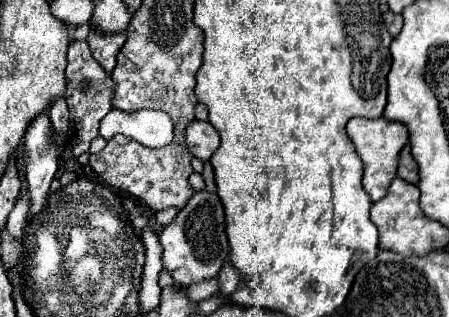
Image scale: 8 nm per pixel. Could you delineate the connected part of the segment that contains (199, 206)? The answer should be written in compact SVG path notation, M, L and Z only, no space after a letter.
M194 192L192 200L176 214L176 218L160 232L162 244L162 264L164 270L170 272L174 284L180 288L188 288L190 284L216 278L220 268L226 264L230 256L226 224L224 224L224 208L216 194L212 192Z

